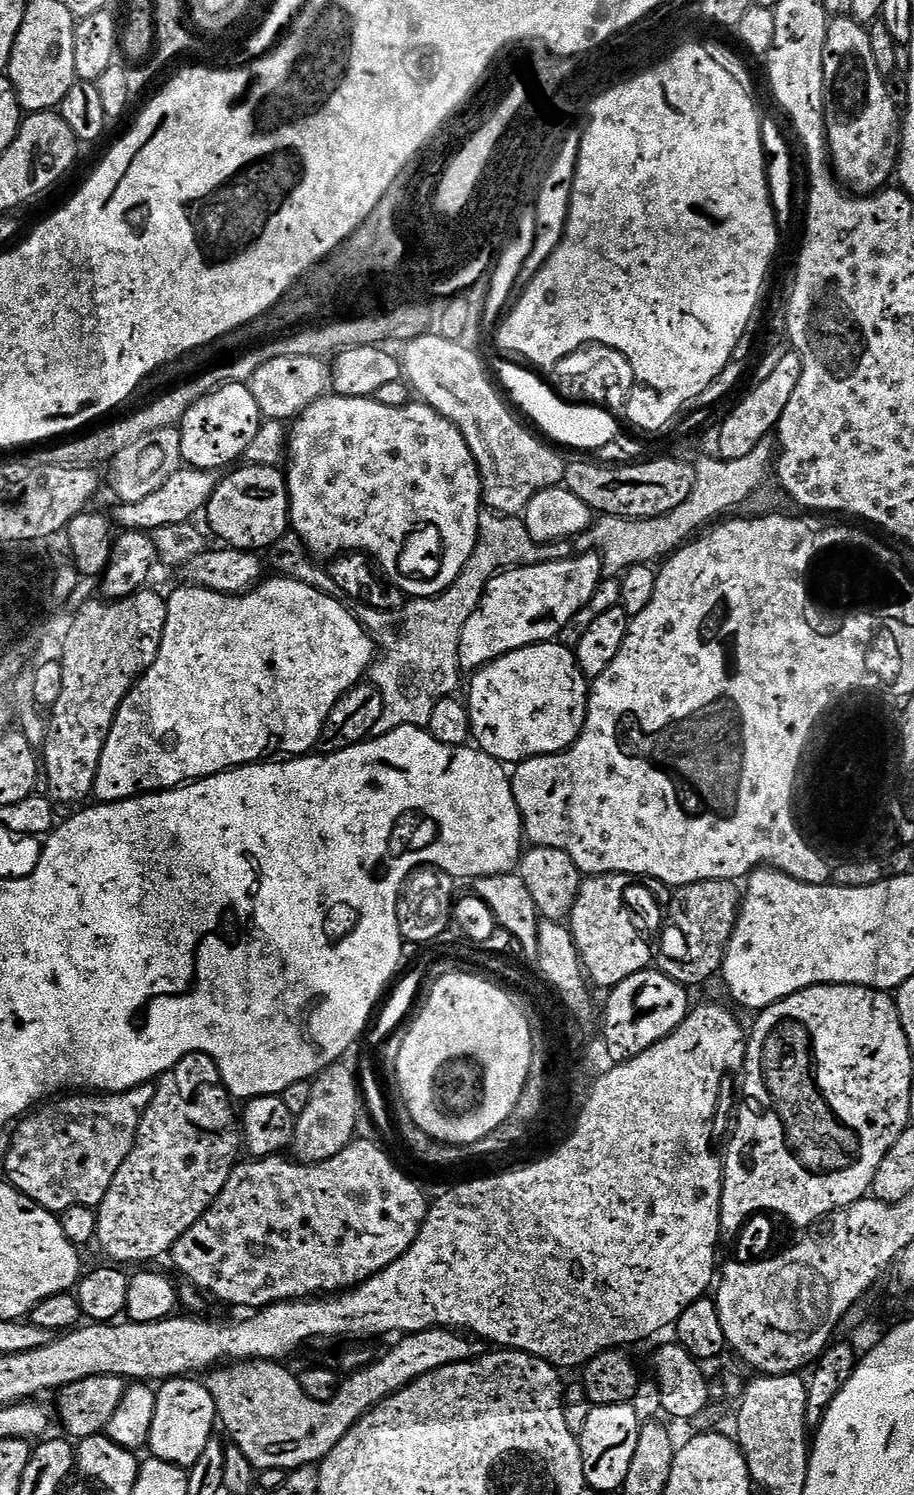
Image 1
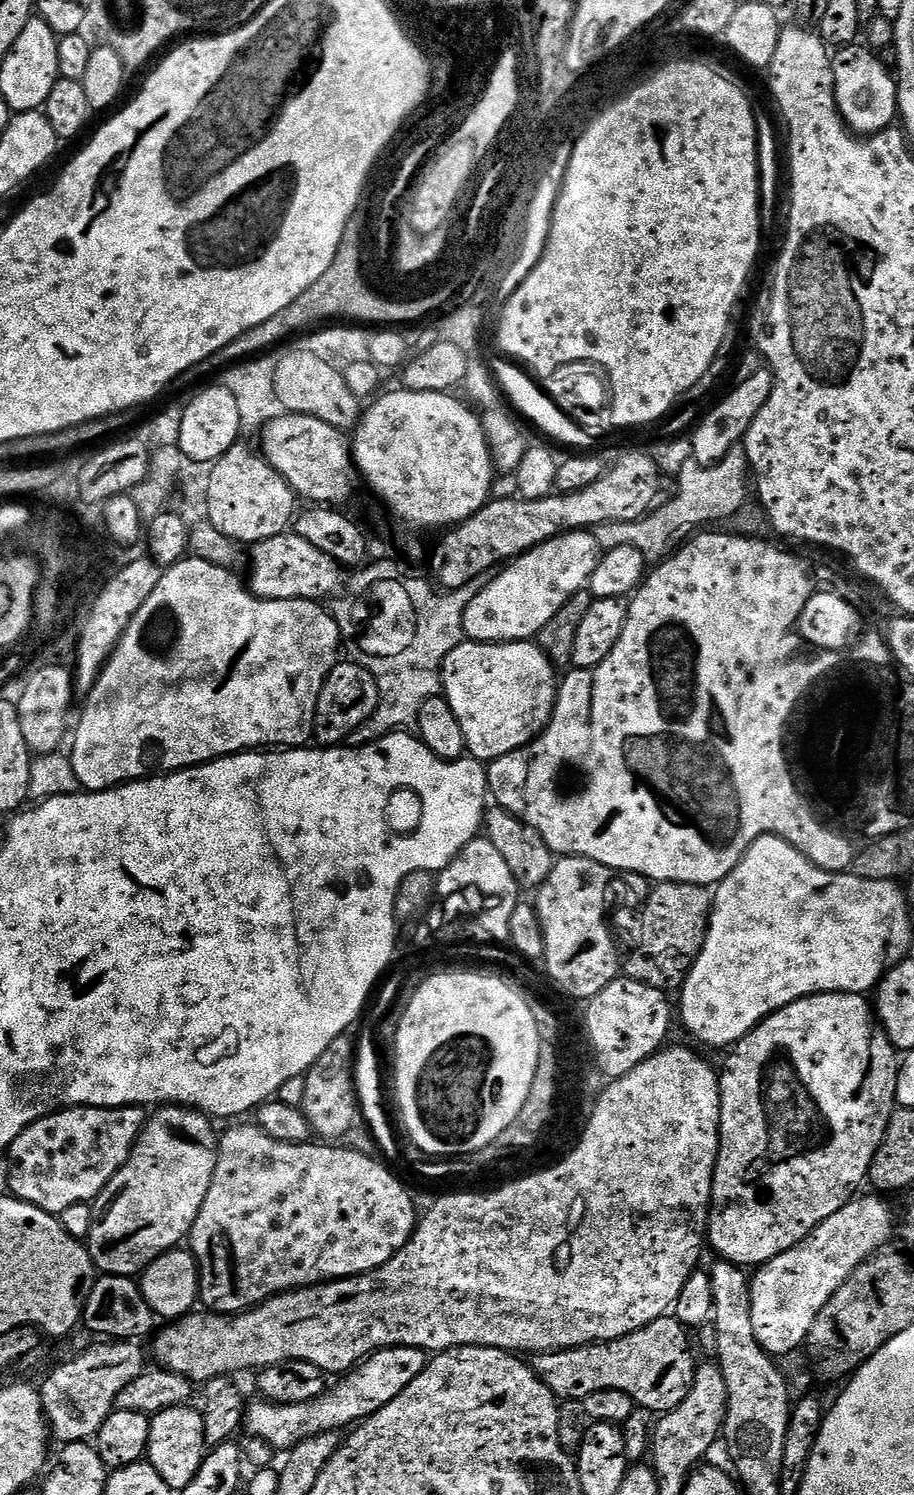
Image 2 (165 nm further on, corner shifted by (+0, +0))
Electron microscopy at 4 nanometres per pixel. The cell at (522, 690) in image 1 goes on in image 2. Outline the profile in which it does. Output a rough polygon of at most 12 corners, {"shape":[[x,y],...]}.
{"shape":[[463,642],[446,684],[469,753],[532,743],[557,707],[537,644]]}

